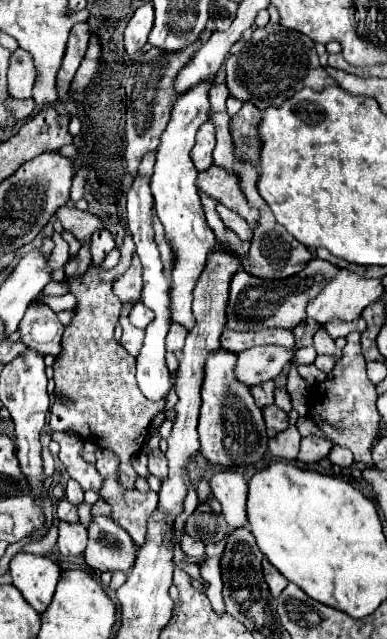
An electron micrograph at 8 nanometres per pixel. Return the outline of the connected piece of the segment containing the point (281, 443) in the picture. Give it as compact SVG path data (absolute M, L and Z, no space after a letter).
M295 410L289 412L289 420L291 420L289 428L269 440L269 452L275 458L295 460L295 456L299 454L299 440L301 440L301 436L299 436L297 426L295 426L295 422L297 422L297 412Z

